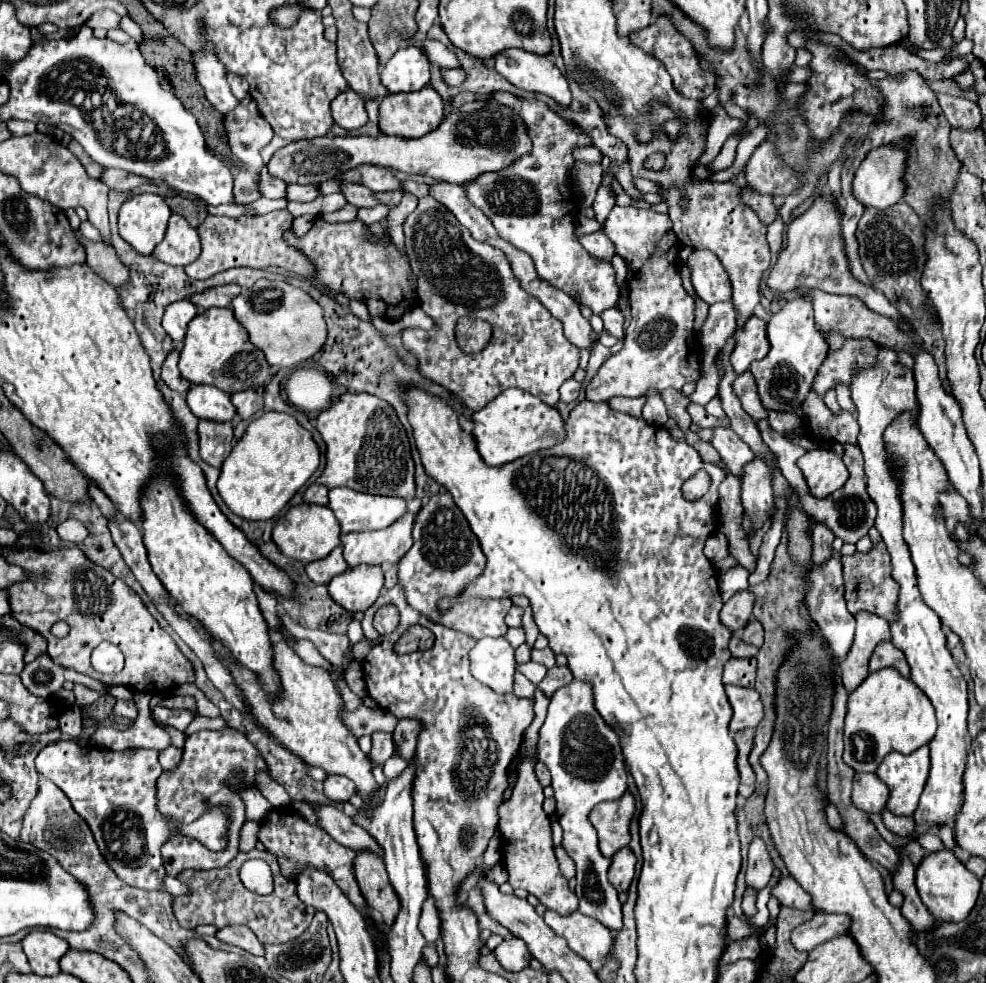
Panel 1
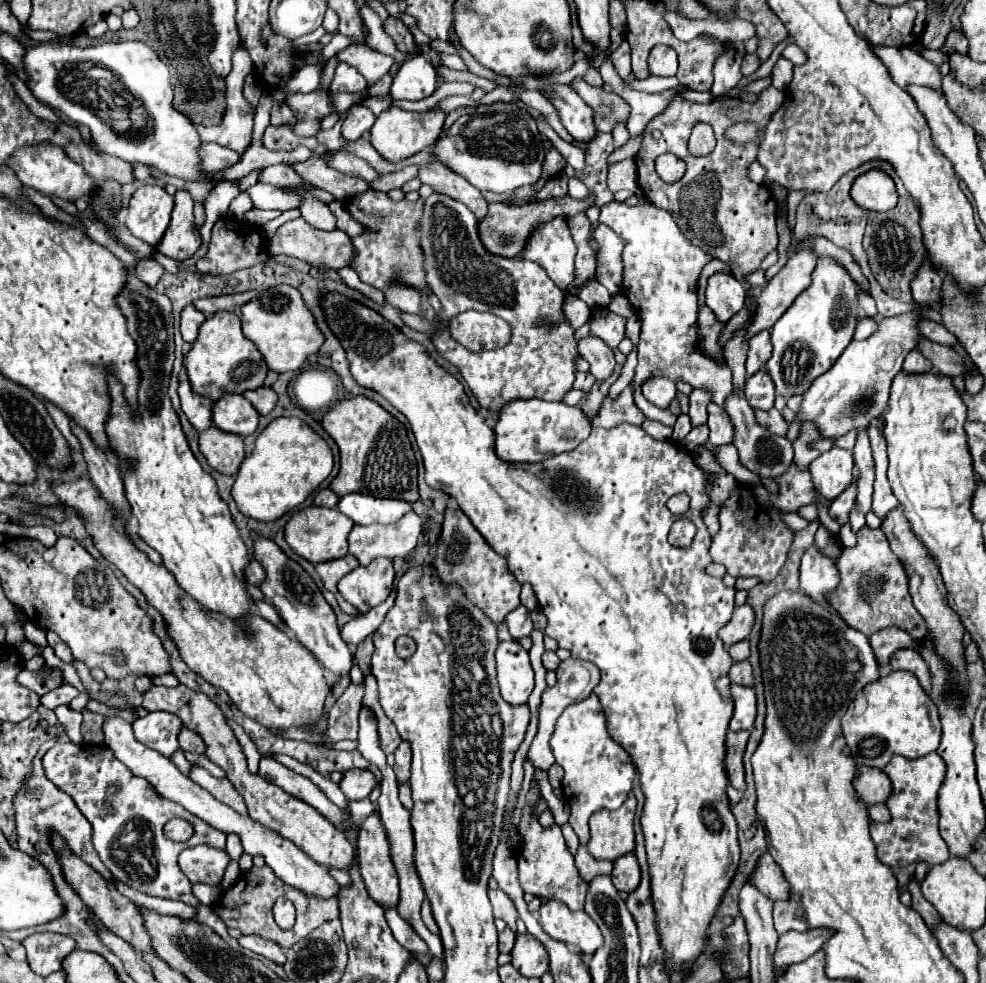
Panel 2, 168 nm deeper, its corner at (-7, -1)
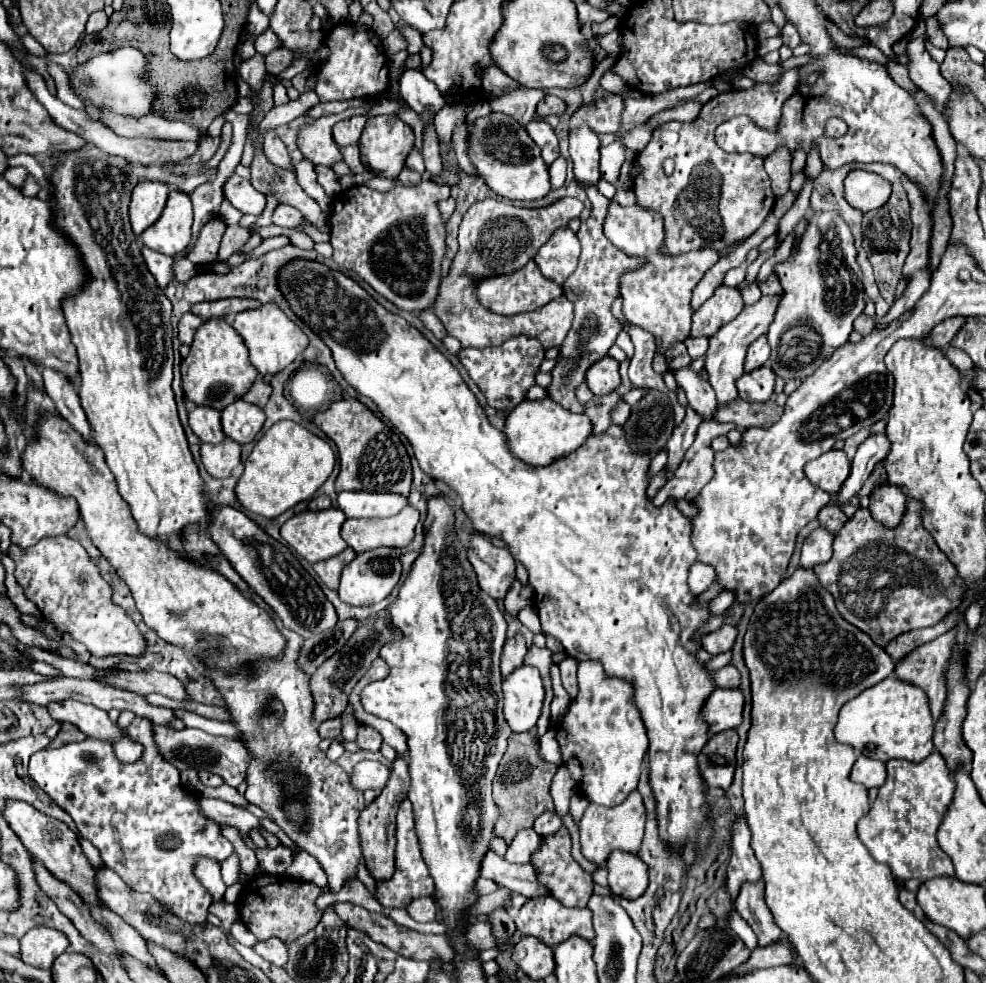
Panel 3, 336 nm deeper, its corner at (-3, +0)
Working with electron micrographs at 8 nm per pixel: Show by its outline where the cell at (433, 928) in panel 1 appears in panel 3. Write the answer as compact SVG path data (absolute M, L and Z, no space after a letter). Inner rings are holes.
M420 896L420 898L412 900L408 914L416 922L434 922L436 920L436 904L434 904L432 896Z

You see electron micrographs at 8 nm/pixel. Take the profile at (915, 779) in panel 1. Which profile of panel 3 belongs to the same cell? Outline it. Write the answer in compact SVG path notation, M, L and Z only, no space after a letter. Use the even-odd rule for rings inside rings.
M932 752L922 762L888 760L888 778L878 790L870 812L858 822L858 838L868 848L876 862L892 868L896 880L918 878L922 882L934 876L954 876L950 856L938 846L936 830L950 798L954 794L954 780L938 752Z

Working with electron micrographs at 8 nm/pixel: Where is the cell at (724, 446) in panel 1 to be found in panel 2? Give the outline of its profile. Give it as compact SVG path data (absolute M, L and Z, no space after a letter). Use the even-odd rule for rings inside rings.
M716 403L708 405L708 427L710 427L710 439L708 441L712 445L718 447L724 443L732 443L734 427L732 427L726 411L722 407L718 407Z

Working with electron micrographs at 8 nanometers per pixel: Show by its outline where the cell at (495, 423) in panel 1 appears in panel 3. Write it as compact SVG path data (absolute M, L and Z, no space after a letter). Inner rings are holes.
M552 398L544 400L524 400L520 402L504 422L504 436L506 446L510 454L524 460L530 466L548 466L550 462L574 452L578 446L584 444L584 440L592 434L592 424L586 414L574 414L556 402Z

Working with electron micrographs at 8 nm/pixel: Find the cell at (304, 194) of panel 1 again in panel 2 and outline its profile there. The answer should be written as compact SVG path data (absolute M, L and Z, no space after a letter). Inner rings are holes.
M256 183L246 193L250 195L252 205L256 209L278 209L278 211L286 211L286 209L296 209L298 203L300 203L298 195L284 193L282 189L278 189L274 185L264 185L264 183Z

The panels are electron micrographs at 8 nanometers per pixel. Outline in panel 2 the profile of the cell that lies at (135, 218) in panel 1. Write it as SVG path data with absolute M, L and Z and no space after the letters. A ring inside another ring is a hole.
M146 183L138 187L130 199L126 227L134 237L156 247L170 225L172 207L174 199L166 193L164 187Z

